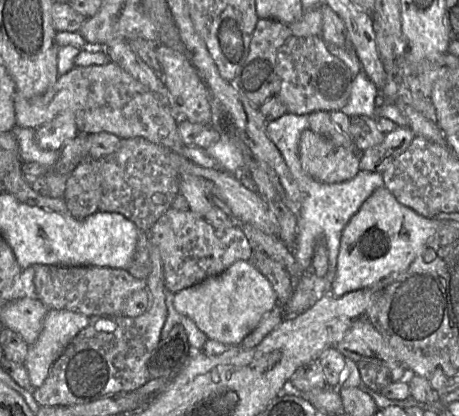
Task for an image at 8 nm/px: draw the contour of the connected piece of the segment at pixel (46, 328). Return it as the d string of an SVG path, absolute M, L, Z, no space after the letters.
M49 309L36 342L28 345L25 366L32 388L40 387L53 363L73 338L89 323L90 317L69 310Z

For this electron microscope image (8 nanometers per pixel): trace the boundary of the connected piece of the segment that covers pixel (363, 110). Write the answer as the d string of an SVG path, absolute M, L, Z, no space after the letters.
M361 70L352 80L349 101L341 111L349 117L358 115L374 117L377 107L374 101L377 94L377 87Z

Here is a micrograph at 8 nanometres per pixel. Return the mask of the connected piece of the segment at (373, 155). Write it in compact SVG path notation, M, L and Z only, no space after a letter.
M398 126L385 135L382 143L360 154L360 170L382 173L393 159L408 148L414 137L410 127Z

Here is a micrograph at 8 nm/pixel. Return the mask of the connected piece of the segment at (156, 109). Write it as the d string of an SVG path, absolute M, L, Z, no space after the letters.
M112 62L101 66L74 67L68 73L60 75L57 81L39 96L25 98L16 93L14 106L15 128L37 129L60 113L71 111L75 116L76 126L80 134L91 135L105 132L114 134L121 140L142 137L176 153L181 153L184 148L177 129L179 115L173 111L170 103Z

